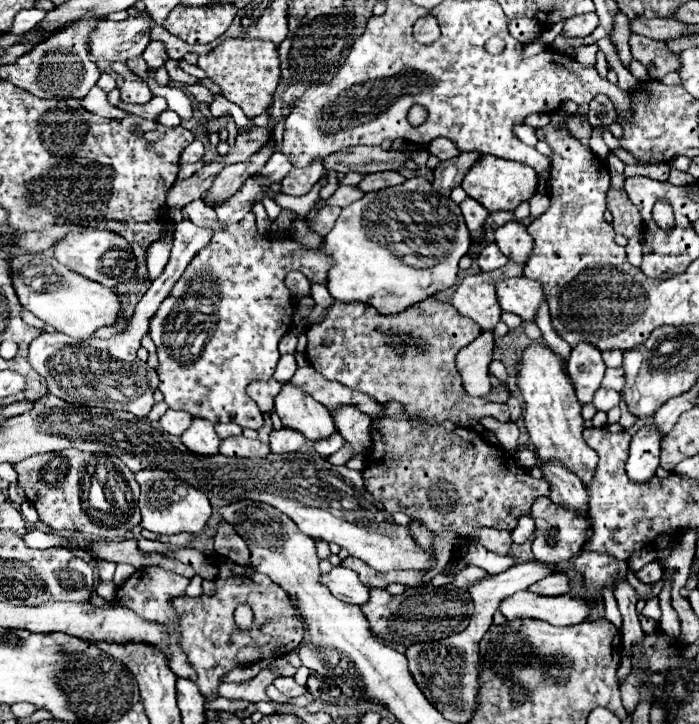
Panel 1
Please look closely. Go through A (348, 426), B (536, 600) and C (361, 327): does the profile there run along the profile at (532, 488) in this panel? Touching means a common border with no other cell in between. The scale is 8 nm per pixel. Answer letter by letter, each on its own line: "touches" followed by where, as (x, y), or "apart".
A: touches (371, 439)
B: apart
C: touches (433, 424)

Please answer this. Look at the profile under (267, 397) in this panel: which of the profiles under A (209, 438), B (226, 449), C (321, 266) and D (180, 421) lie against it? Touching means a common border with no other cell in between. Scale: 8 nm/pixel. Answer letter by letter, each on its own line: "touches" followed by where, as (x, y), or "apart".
A: apart
B: apart
C: touches (251, 397)
D: apart

